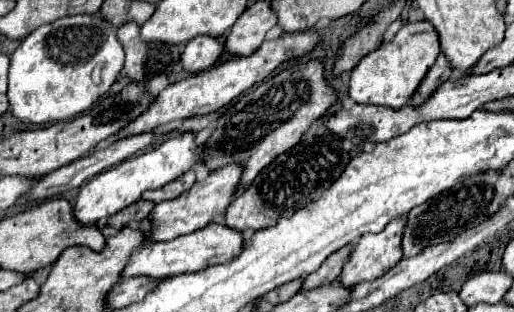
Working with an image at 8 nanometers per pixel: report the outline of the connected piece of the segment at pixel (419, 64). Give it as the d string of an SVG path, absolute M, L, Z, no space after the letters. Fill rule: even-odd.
M429 21L405 23L393 37L393 41L383 43L379 49L365 55L357 67L351 71L349 81L349 97L355 103L371 103L371 105L385 105L393 109L401 109L407 105L417 87L421 85L423 77L439 57L439 35L429 25Z

